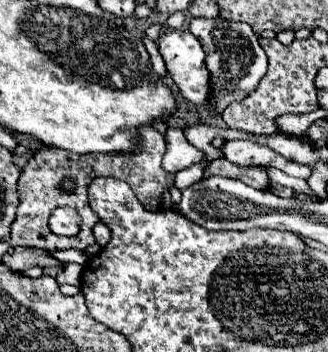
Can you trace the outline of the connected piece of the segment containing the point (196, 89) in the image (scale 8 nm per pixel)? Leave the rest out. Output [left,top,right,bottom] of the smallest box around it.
[157,30,211,106]

